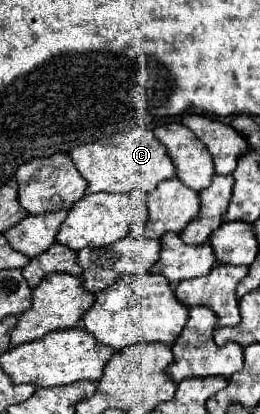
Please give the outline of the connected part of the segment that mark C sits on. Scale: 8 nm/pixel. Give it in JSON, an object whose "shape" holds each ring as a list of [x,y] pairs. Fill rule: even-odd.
{"shape":[[[134,128],[130,132],[122,132],[110,138],[102,138],[98,142],[82,144],[70,150],[70,156],[78,168],[78,172],[88,180],[88,194],[92,192],[132,192],[136,188],[150,192],[162,180],[170,180],[176,176],[176,166],[172,164],[162,142],[156,140],[152,130]]]}

